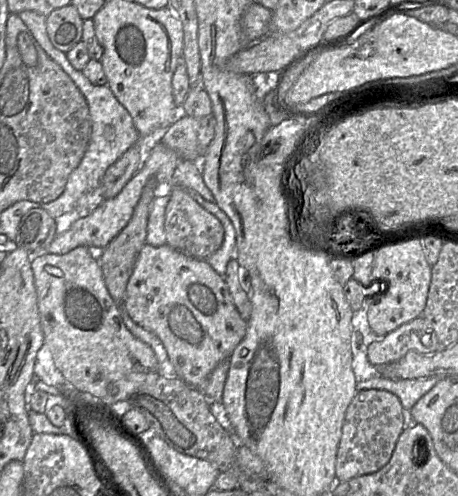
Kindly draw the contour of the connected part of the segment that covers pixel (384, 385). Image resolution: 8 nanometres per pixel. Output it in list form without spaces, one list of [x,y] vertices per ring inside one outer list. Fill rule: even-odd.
[[[380,374],[372,375],[367,379],[359,379],[357,391],[378,389],[395,394],[401,401],[403,408],[409,412],[416,402],[432,389],[442,377],[390,379]]]

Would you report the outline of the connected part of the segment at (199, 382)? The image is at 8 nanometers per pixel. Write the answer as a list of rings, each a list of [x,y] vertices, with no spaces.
[[[146,243],[142,247],[127,283],[123,307],[134,322],[161,340],[174,366],[175,375],[200,391],[216,366],[230,359],[247,331],[247,320],[237,310],[223,276],[206,259],[191,257],[168,244],[151,246]]]

